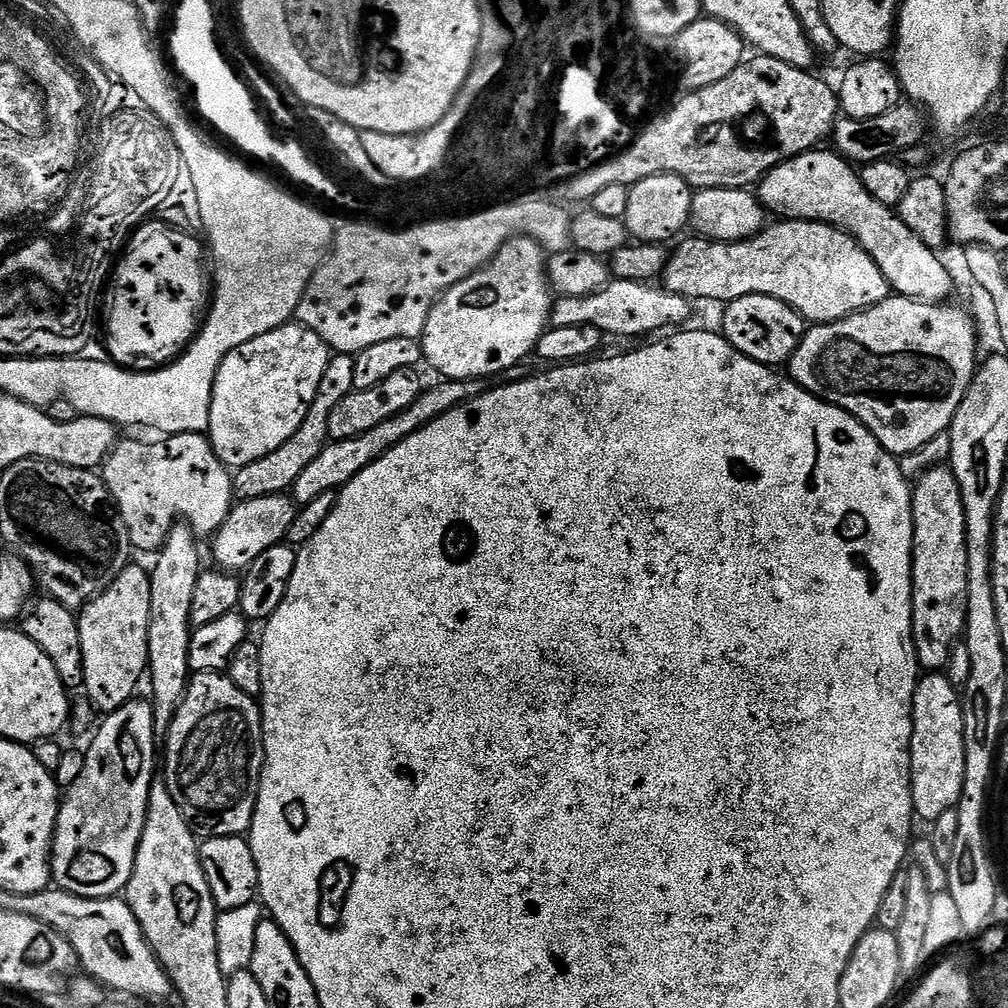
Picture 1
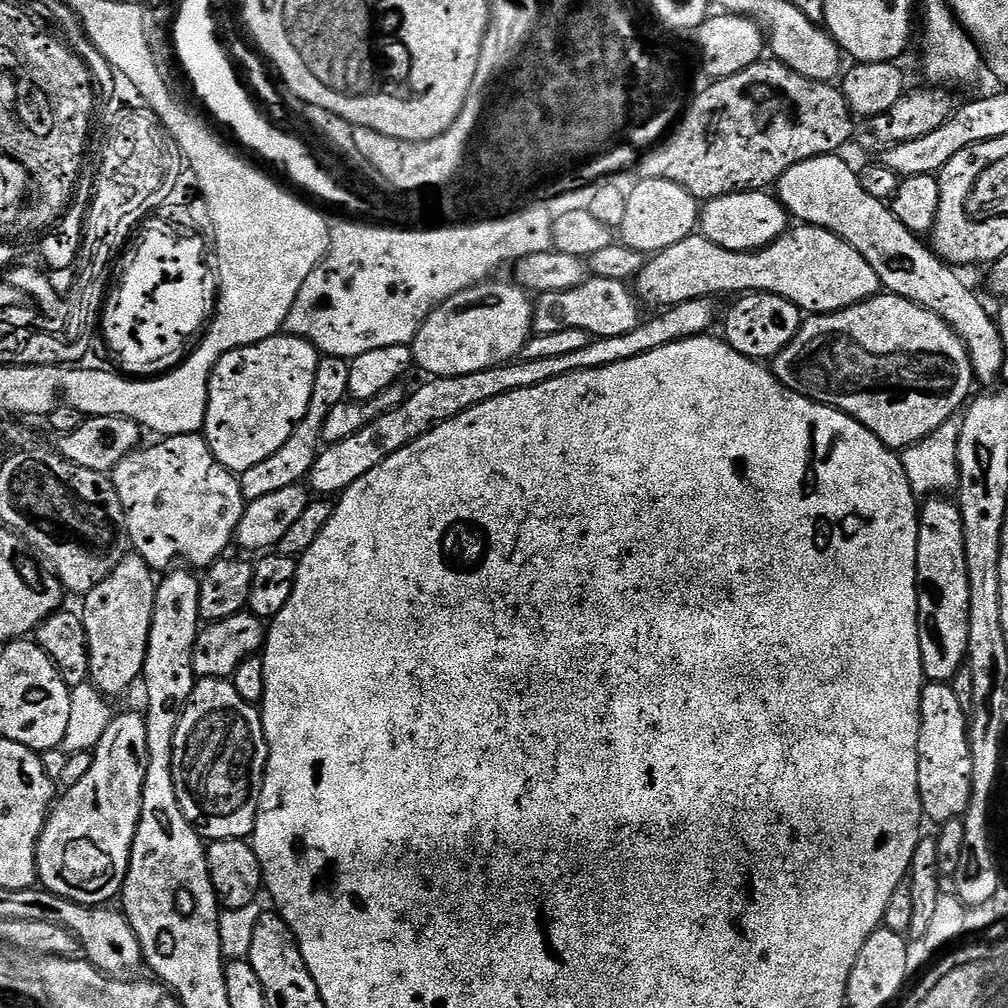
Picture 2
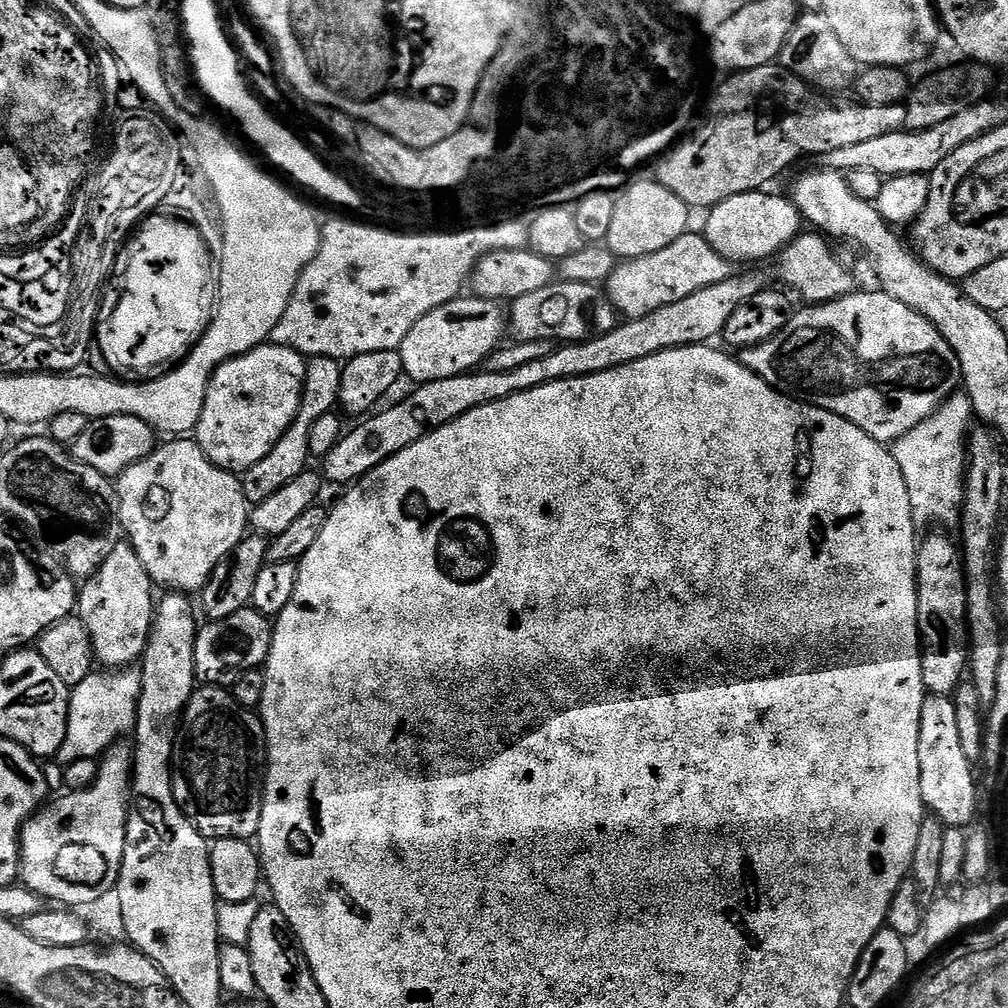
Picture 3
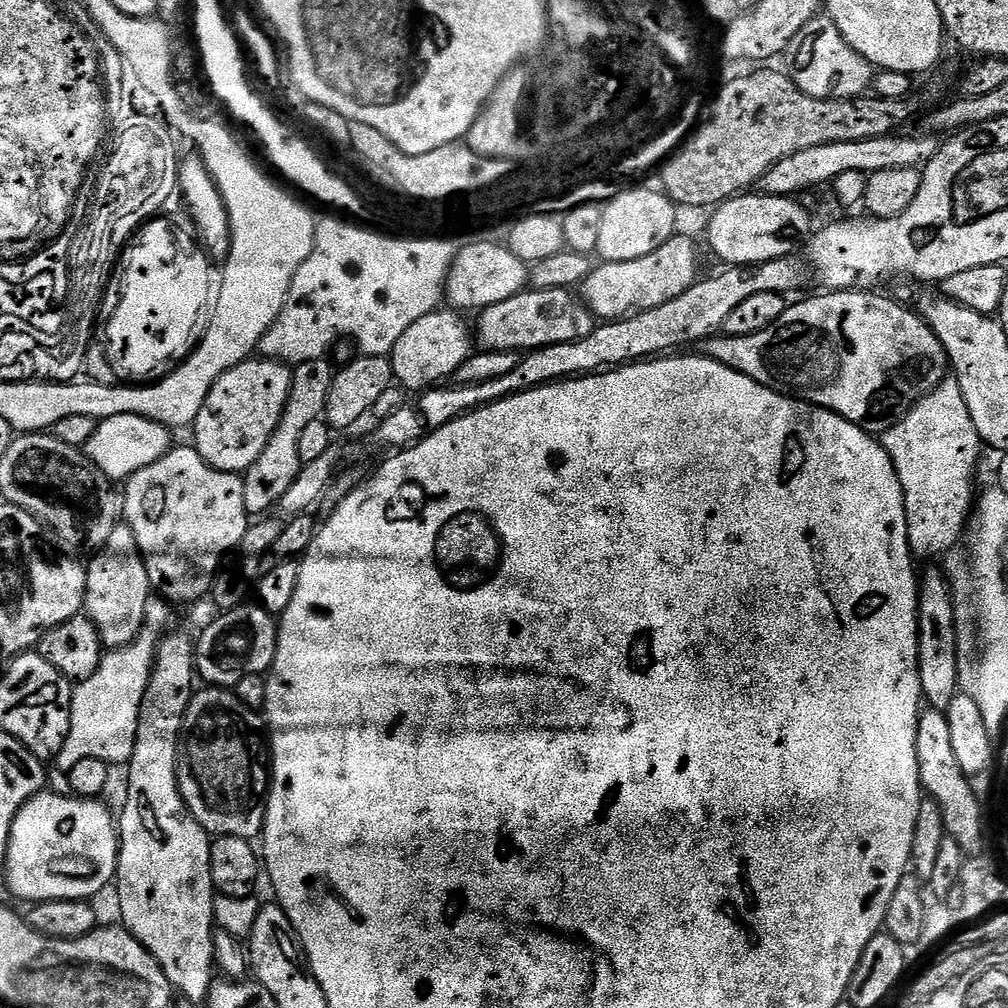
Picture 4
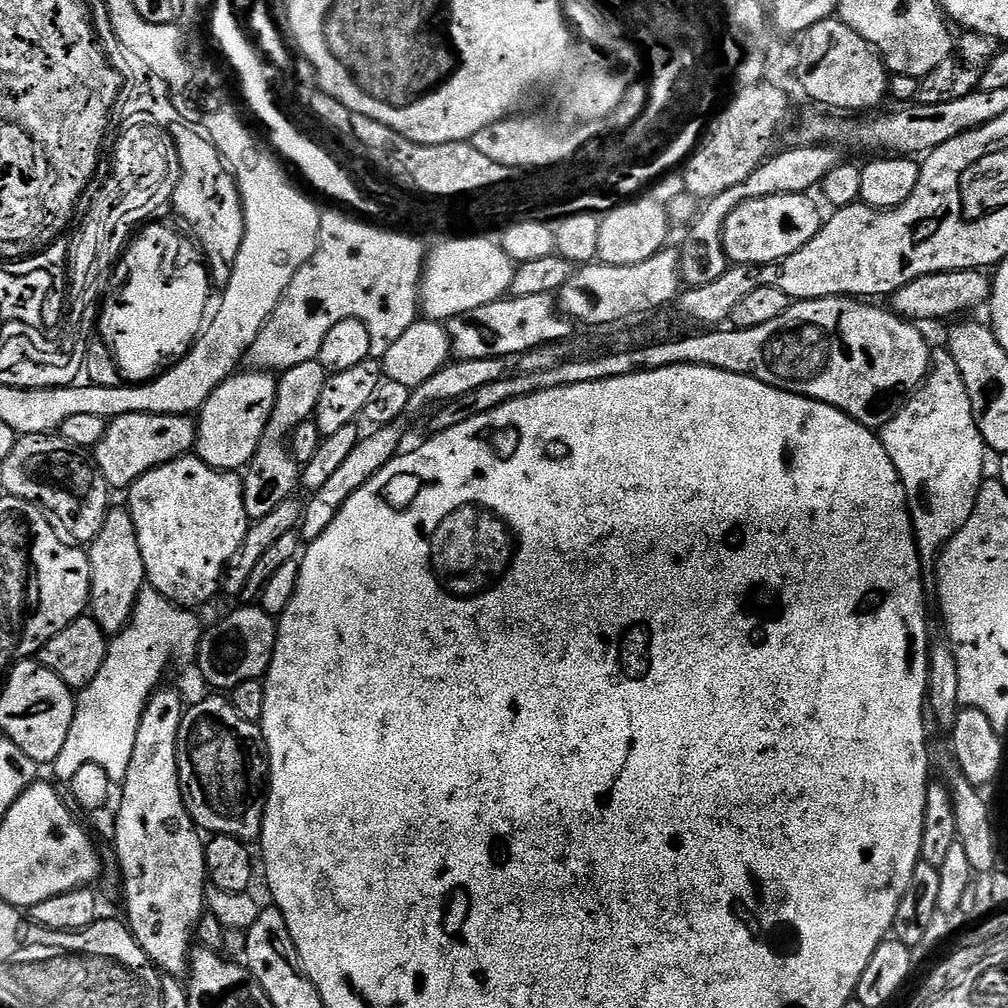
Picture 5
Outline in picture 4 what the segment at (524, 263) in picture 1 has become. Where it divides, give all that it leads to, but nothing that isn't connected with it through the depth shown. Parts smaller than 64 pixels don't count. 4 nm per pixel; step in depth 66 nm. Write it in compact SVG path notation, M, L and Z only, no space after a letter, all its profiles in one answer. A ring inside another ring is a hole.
M437 310L418 318L402 338L392 347L390 359L392 374L397 385L409 388L412 394L419 394L439 385L447 378L455 377L458 366L466 362L474 351L474 336L470 324L463 320L456 310Z

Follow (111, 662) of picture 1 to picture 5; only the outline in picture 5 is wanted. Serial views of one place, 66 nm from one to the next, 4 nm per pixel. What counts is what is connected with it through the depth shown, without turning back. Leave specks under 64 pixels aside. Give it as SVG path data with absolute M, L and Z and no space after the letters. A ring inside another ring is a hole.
M111 509L103 526L93 537L88 548L90 562L90 614L102 630L115 634L128 625L136 605L136 595L146 587L144 563L137 544L137 530L127 509Z

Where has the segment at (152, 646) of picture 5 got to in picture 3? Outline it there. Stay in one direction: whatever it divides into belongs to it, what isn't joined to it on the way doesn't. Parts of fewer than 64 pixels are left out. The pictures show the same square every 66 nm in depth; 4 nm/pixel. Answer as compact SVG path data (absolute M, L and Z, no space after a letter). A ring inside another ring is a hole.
M96 670L75 684L68 697L68 725L58 753L60 764L66 766L78 762L78 758L96 760L103 757L113 744L135 729L139 701L140 674L136 670Z

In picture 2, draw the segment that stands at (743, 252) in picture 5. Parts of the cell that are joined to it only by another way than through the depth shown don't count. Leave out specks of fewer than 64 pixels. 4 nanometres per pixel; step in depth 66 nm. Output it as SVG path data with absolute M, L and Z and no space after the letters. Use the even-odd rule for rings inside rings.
M771 191L731 192L703 205L698 221L702 234L718 246L735 252L754 252L772 244L784 232L789 231L790 217L779 199Z

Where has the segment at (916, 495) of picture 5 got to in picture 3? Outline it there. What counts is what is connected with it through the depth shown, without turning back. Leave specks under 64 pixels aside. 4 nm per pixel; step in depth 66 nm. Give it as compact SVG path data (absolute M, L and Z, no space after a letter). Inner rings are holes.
M958 390L926 422L918 422L914 430L902 434L902 438L892 441L890 451L906 478L906 490L910 490L910 510L917 525L929 524L932 530L952 530L959 525L960 511L964 509L964 477L966 475L966 445L973 427L974 413L967 392Z

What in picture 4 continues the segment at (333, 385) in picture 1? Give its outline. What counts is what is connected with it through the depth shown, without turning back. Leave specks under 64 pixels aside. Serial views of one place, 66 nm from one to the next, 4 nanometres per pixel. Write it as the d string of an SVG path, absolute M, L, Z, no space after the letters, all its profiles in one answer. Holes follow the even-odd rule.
M327 359L307 360L292 368L292 389L288 395L288 406L284 409L284 417L278 422L274 434L270 434L270 442L266 442L266 450L258 454L258 462L243 473L244 497L249 517L260 518L279 505L282 494L294 486L294 478L298 478L300 469L300 439L310 426L310 422L321 419L326 406L326 398L330 394L330 386L334 368L328 365Z

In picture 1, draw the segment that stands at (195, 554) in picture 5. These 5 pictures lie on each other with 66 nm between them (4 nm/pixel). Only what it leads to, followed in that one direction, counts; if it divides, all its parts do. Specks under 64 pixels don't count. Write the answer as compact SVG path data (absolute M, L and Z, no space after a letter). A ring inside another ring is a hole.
M183 432L161 440L164 440L161 444L147 444L144 440L121 439L102 465L104 484L110 490L112 500L126 522L133 549L140 551L141 548L144 552L153 551L152 553L164 547L178 522L186 522L197 537L215 537L234 507L233 473L227 464L220 461L207 435Z

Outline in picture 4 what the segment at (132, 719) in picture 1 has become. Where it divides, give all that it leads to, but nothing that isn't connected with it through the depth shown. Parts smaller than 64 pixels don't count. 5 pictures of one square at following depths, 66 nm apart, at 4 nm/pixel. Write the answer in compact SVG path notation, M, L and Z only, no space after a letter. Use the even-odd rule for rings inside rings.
M45 790L39 792L34 798L30 798L22 806L22 810L18 810L18 814L12 823L12 829L8 835L8 851L3 857L4 860L4 876L8 879L8 888L20 900L36 900L32 902L47 902L49 900L83 900L88 902L92 896L102 890L104 886L114 880L116 874L116 856L120 852L118 843L118 828L114 823L114 812L104 805L103 799L86 800L83 798L73 798L72 796L59 796L58 794Z

